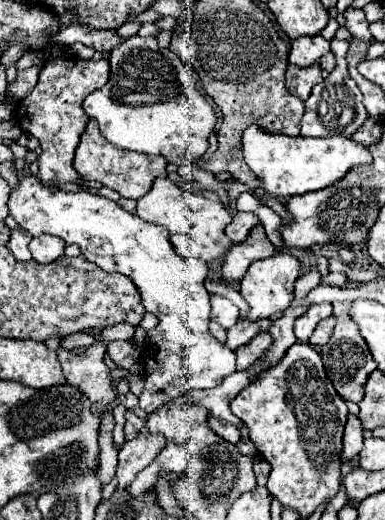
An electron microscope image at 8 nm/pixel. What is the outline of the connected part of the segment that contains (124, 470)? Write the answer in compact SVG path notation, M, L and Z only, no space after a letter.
M139 435L133 441L127 441L125 447L119 451L119 463L117 463L117 487L129 487L137 473L145 469L165 447L163 435Z

